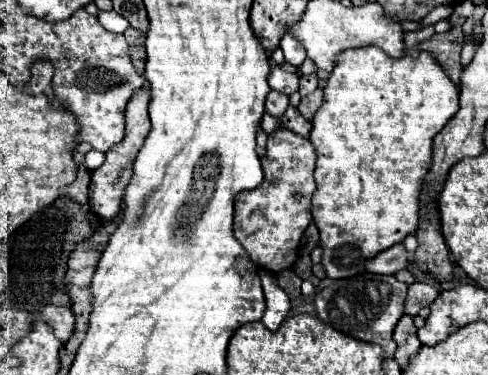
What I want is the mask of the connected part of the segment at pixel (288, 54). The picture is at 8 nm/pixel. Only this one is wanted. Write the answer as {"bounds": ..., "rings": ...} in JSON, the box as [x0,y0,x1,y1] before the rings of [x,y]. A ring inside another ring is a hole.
{"bounds":[280,34,306,68],"rings":[[[284,34],[284,36],[282,36],[280,48],[282,48],[282,52],[284,52],[284,60],[286,60],[288,64],[292,64],[294,68],[300,68],[302,62],[306,60],[306,52],[304,52],[302,44],[298,44],[298,42],[294,40],[294,36],[290,36],[290,34]]]}

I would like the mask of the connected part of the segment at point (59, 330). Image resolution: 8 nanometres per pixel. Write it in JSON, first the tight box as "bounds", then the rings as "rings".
{"bounds":[40,306,74,344],"rings":[[[48,306],[40,310],[42,318],[52,326],[54,336],[66,344],[70,340],[70,336],[74,334],[74,312],[70,308],[56,308],[56,306]]]}

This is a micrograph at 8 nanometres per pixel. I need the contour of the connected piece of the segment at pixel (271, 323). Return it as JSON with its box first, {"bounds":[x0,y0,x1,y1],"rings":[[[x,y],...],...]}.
{"bounds":[258,270,290,330],"rings":[[[258,270],[258,274],[260,274],[264,296],[266,296],[266,312],[262,316],[262,322],[266,328],[276,330],[282,324],[282,320],[288,316],[290,300],[286,292],[276,284],[274,274],[270,274],[268,270]]]}

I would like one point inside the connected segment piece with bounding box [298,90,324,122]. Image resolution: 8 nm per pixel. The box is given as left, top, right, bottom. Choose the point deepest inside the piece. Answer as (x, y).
(309, 105)

